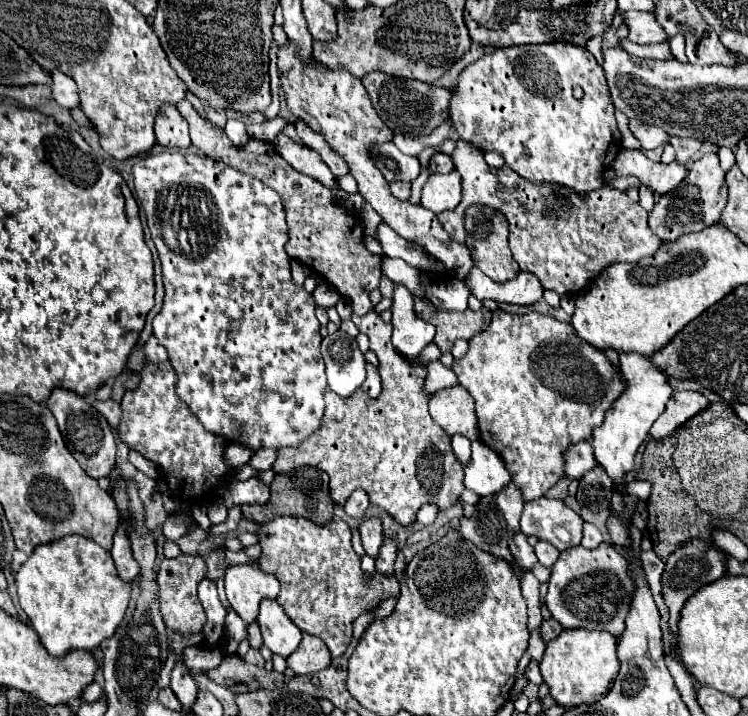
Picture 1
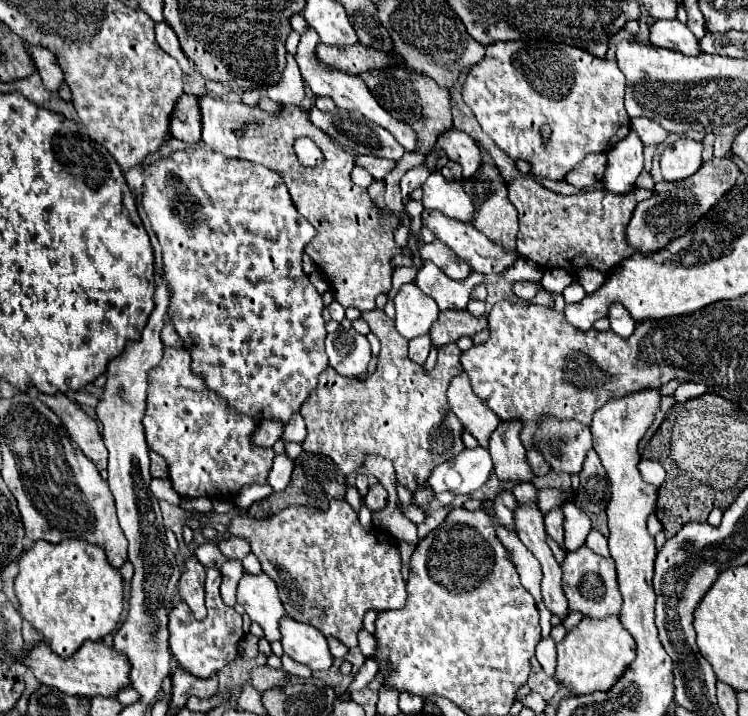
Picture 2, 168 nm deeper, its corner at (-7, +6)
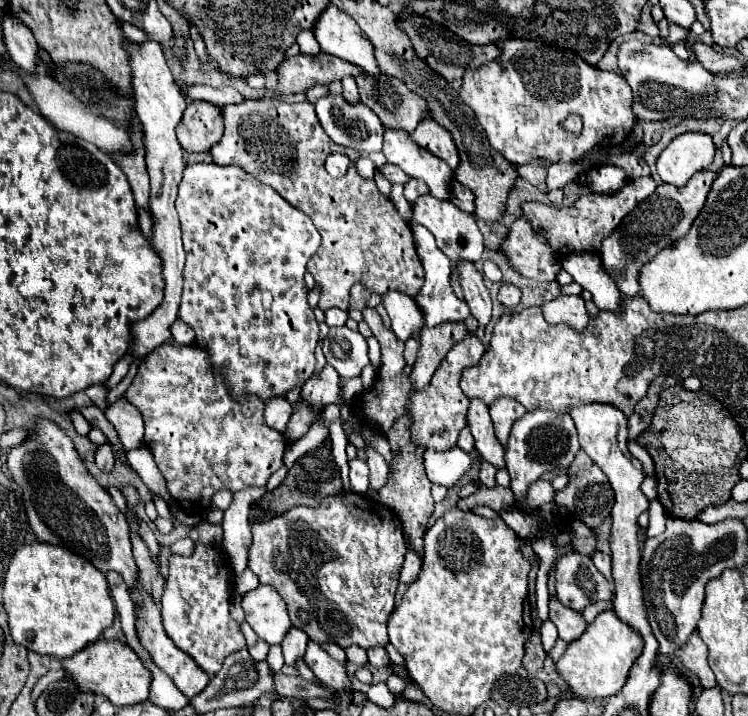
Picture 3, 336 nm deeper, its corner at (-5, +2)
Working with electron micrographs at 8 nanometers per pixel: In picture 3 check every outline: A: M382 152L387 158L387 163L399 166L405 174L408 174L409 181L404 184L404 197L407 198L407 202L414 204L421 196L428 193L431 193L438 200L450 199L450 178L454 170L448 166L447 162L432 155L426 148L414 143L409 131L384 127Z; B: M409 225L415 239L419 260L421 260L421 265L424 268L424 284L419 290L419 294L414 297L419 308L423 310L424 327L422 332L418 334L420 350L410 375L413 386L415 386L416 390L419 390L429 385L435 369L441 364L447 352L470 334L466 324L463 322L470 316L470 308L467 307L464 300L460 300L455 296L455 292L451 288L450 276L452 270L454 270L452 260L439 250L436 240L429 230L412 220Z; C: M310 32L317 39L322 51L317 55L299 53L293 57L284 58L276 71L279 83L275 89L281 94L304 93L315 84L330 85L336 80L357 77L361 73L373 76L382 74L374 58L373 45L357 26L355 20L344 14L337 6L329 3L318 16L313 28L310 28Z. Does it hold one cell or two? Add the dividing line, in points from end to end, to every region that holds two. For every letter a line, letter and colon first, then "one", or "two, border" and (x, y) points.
A: two, border (409, 177), (418, 177), (428, 187), (430, 192)
B: two, border (462, 321), (443, 321), (424, 327)
C: two, border (322, 51), (336, 55), (347, 62), (354, 63), (364, 72)

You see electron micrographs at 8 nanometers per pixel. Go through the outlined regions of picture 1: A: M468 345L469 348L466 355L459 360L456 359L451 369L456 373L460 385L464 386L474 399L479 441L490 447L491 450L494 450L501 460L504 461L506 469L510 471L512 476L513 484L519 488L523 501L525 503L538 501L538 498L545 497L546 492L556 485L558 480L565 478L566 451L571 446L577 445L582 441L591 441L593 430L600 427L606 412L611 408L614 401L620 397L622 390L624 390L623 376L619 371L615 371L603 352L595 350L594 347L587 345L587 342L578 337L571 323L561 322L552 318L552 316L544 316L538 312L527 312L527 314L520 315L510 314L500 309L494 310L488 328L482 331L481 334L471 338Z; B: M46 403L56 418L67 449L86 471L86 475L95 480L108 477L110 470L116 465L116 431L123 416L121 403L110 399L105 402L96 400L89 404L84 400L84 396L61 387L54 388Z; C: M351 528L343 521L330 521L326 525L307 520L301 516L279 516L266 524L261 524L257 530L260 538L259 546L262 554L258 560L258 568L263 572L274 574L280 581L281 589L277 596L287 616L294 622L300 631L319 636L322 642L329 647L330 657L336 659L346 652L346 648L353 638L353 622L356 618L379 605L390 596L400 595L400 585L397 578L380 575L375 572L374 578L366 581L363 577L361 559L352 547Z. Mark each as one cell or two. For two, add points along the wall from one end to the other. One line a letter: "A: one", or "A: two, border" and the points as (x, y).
A: one
B: two, border (93, 404), (105, 418), (115, 432)
C: one

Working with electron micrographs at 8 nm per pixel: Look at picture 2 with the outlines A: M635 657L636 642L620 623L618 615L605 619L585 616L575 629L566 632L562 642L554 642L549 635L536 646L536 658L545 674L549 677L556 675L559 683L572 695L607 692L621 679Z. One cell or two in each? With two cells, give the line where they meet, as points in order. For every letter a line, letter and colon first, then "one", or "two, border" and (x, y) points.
A: two, border (556, 643), (555, 659), (555, 674)

